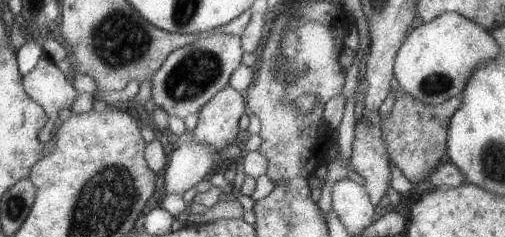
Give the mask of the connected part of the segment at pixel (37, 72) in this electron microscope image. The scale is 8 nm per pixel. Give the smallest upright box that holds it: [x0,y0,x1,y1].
[21,57,76,144]

